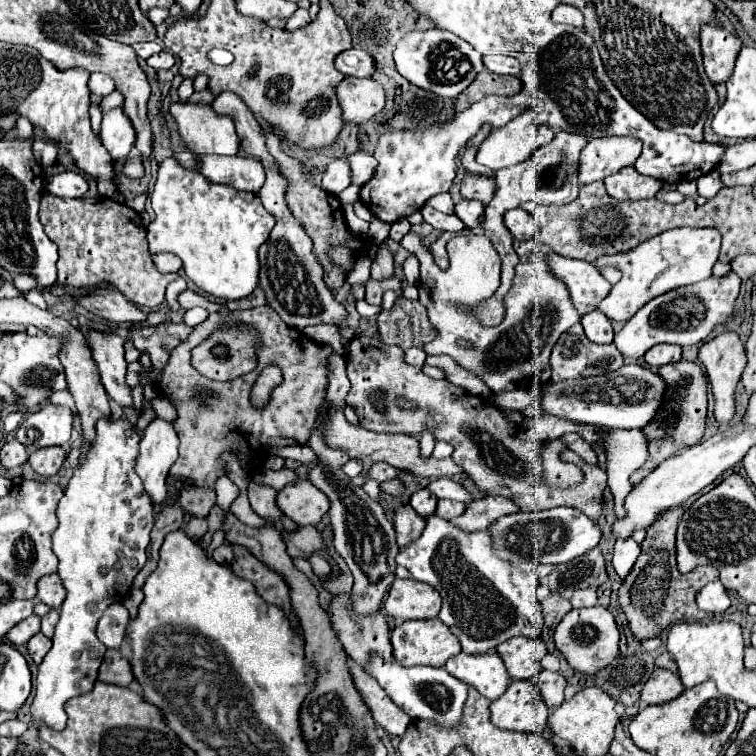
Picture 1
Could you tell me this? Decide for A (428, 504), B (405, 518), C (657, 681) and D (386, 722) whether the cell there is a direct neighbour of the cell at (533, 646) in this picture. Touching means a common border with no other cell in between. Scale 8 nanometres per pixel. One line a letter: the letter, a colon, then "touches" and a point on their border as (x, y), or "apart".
A: apart
B: apart
C: apart
D: apart

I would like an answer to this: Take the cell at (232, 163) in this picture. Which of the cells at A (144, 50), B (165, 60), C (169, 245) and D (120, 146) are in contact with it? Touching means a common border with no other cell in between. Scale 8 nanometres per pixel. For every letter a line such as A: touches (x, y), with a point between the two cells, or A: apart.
A: apart
B: apart
C: touches (224, 183)
D: apart

